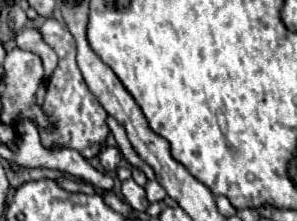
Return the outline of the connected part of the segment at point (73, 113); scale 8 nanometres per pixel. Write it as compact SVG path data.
M46 19L46 23L40 27L40 33L42 33L44 41L58 55L58 67L54 69L54 73L50 77L48 91L46 91L44 105L42 105L42 109L48 113L48 117L58 127L52 133L40 133L42 145L44 147L52 147L52 145L70 147L70 149L80 151L86 159L90 159L90 157L100 153L102 145L106 143L106 139L110 135L110 127L106 123L108 113L100 105L100 101L96 99L96 95L84 83L84 77L82 77L78 63L76 63L76 41L68 33L68 29L64 25L60 25L56 19Z

